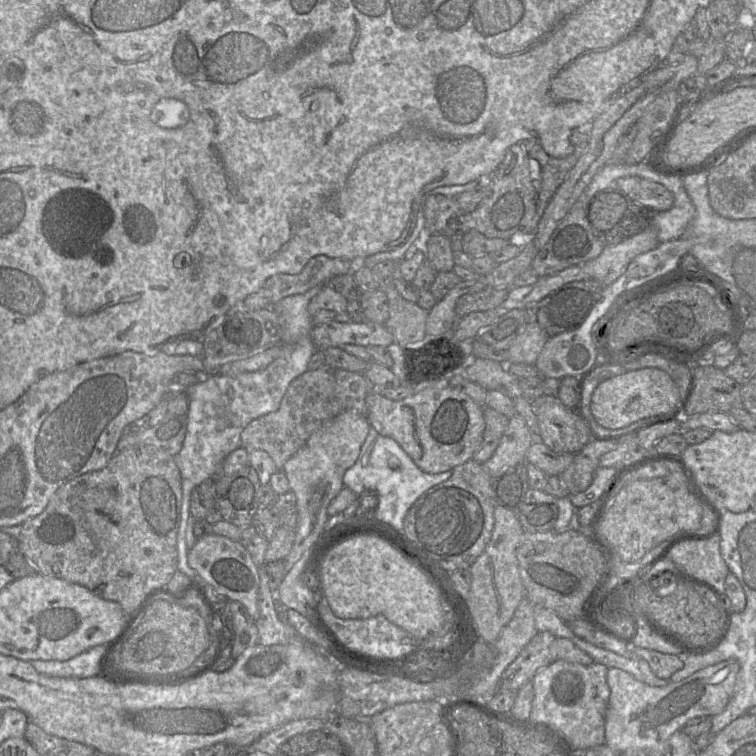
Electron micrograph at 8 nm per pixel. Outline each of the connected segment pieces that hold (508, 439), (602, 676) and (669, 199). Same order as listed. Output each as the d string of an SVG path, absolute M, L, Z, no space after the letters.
M519 415L509 418L509 424L493 455L482 464L484 471L497 477L510 467L525 462L526 452L534 436Z
M554 660L550 665L539 670L533 677L534 699L530 718L526 722L530 726L548 729L558 735L564 748L585 749L605 743L606 709L610 697L610 688L607 684L608 667L593 662L590 665Z
M620 177L616 180L616 188L655 212L669 210L674 205L674 196L664 185L642 177Z

